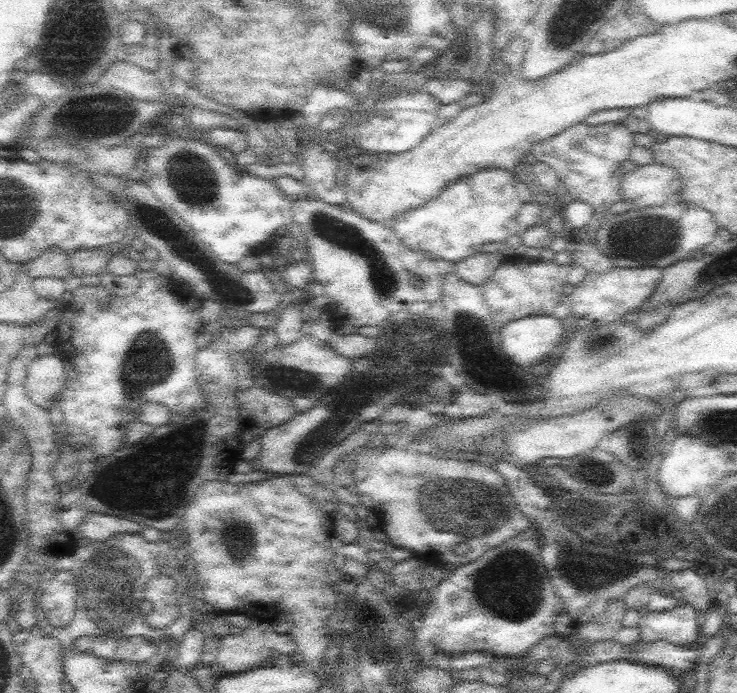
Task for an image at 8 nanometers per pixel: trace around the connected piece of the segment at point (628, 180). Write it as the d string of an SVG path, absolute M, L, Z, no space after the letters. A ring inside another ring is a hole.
M663 164L637 166L621 176L619 194L623 202L631 204L631 210L659 208L667 198L677 196L681 188L679 174Z

